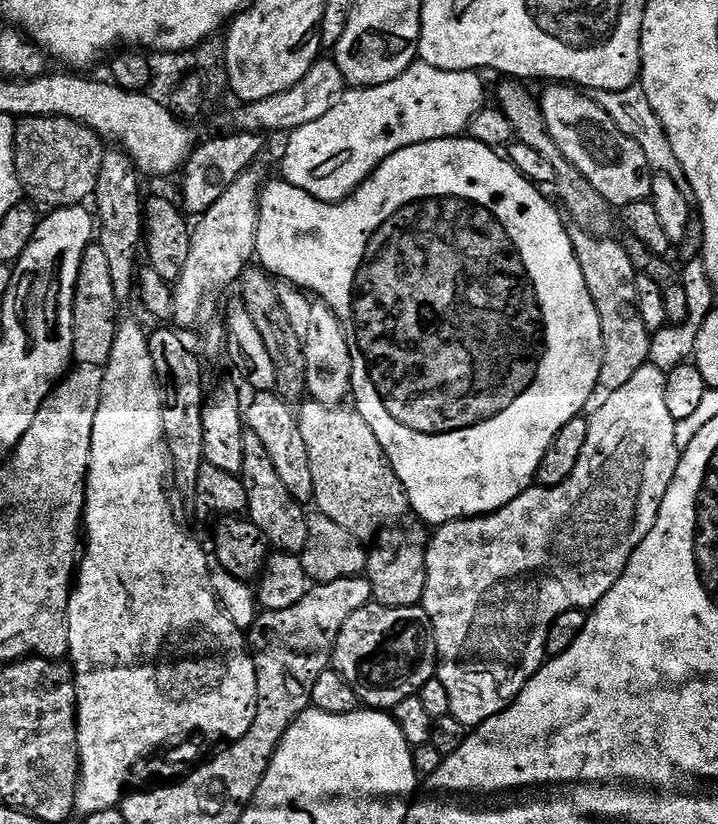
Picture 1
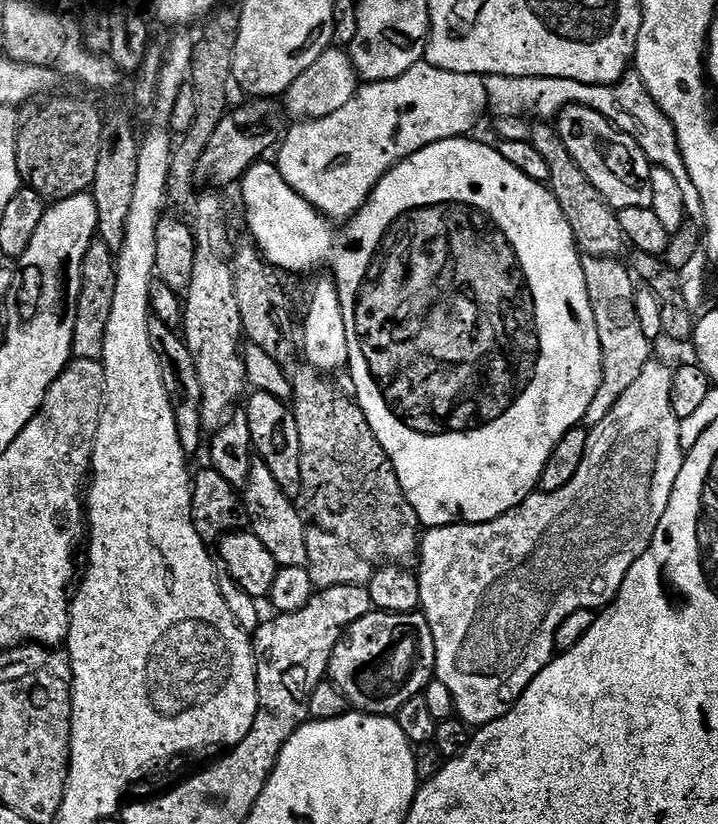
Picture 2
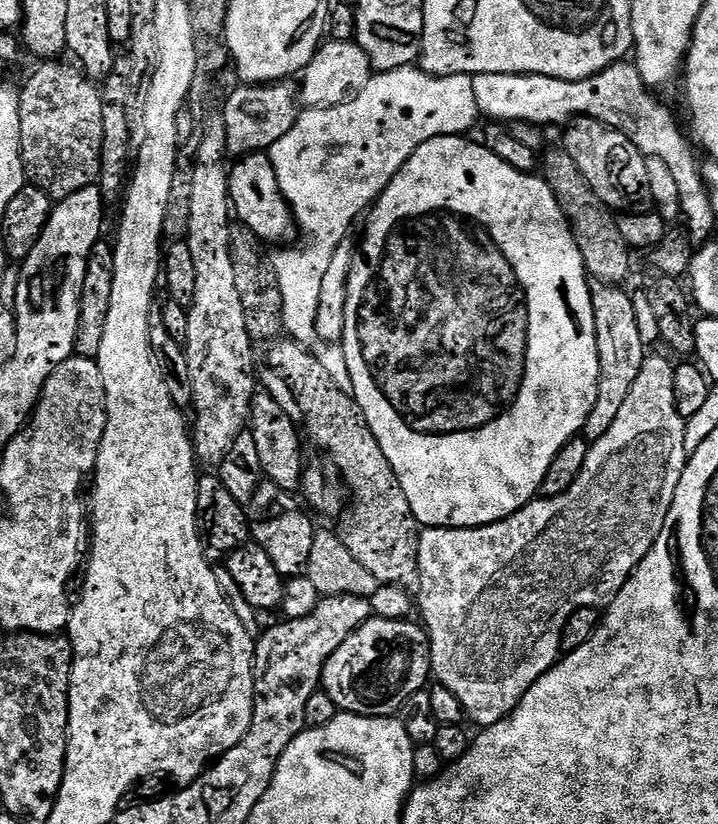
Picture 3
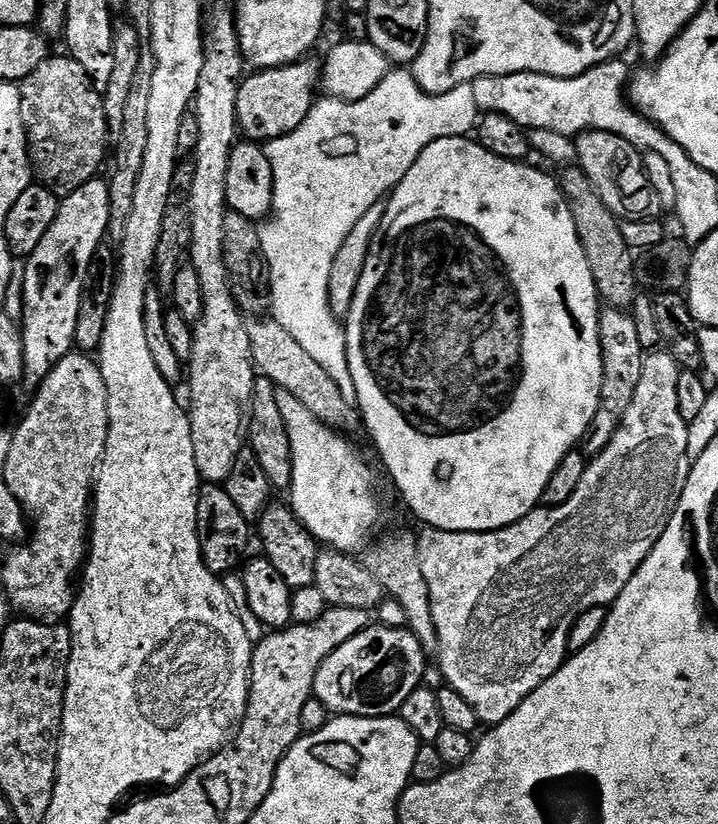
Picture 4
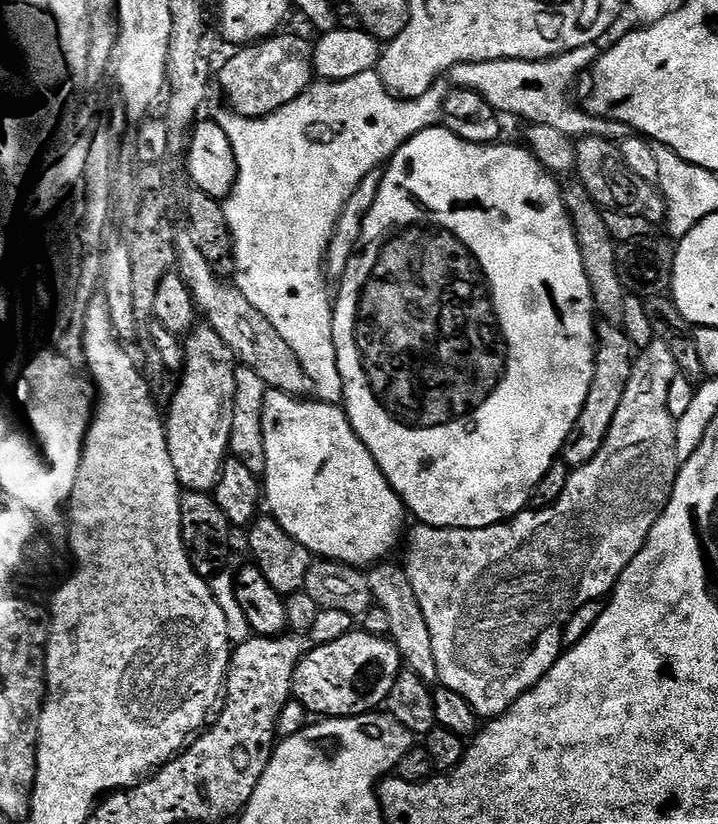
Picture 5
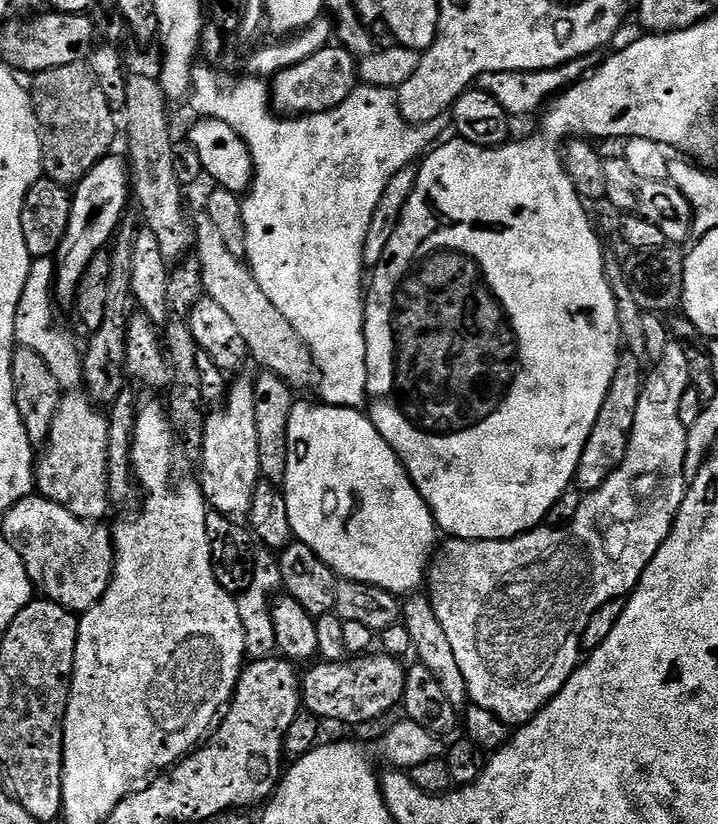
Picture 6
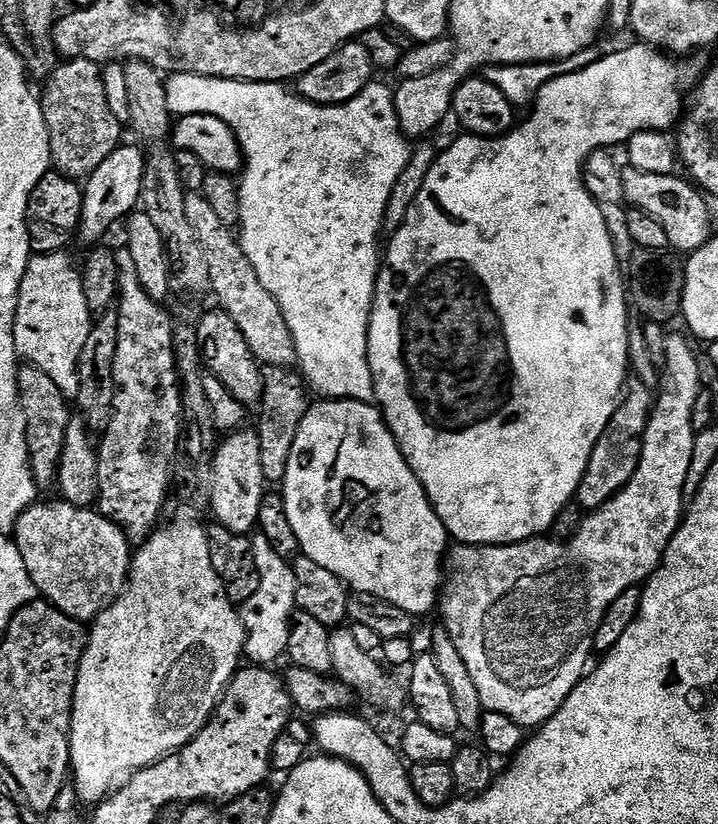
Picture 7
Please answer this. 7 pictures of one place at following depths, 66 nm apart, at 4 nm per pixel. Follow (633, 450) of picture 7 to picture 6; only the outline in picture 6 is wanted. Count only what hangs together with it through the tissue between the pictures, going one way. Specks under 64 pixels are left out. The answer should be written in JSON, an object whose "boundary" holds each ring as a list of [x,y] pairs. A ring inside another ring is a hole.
{"boundary":[[[621,351],[618,366],[614,370],[612,389],[608,391],[606,402],[598,414],[598,422],[594,422],[594,430],[582,450],[582,458],[578,462],[575,487],[581,493],[587,494],[598,490],[606,478],[622,463],[628,449],[628,439],[632,436],[634,418],[640,401],[640,389],[643,388],[645,377],[642,375],[642,366],[632,353]]]}

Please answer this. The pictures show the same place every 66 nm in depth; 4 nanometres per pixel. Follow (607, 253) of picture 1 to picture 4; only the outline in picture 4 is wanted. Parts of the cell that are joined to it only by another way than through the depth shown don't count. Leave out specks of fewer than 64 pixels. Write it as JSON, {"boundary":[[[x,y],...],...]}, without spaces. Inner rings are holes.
{"boundary":[[[605,307],[600,313],[600,349],[604,355],[604,385],[600,391],[600,405],[588,428],[588,435],[582,441],[585,457],[591,458],[602,454],[620,429],[620,419],[632,405],[638,382],[642,378],[642,366],[646,349],[638,342],[638,326],[634,326],[631,315],[616,307]]]}

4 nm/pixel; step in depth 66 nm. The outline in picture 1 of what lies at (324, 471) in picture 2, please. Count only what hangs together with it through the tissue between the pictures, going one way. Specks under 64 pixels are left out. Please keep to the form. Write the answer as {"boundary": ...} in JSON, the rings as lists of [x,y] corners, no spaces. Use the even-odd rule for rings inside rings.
{"boundary":[[[308,398],[299,405],[298,415],[306,454],[310,454],[310,475],[314,477],[314,504],[319,515],[330,518],[350,530],[362,542],[375,532],[391,529],[404,515],[409,515],[408,494],[404,491],[394,466],[382,450],[382,442],[370,430],[370,422],[352,406],[333,406],[323,400]]]}

